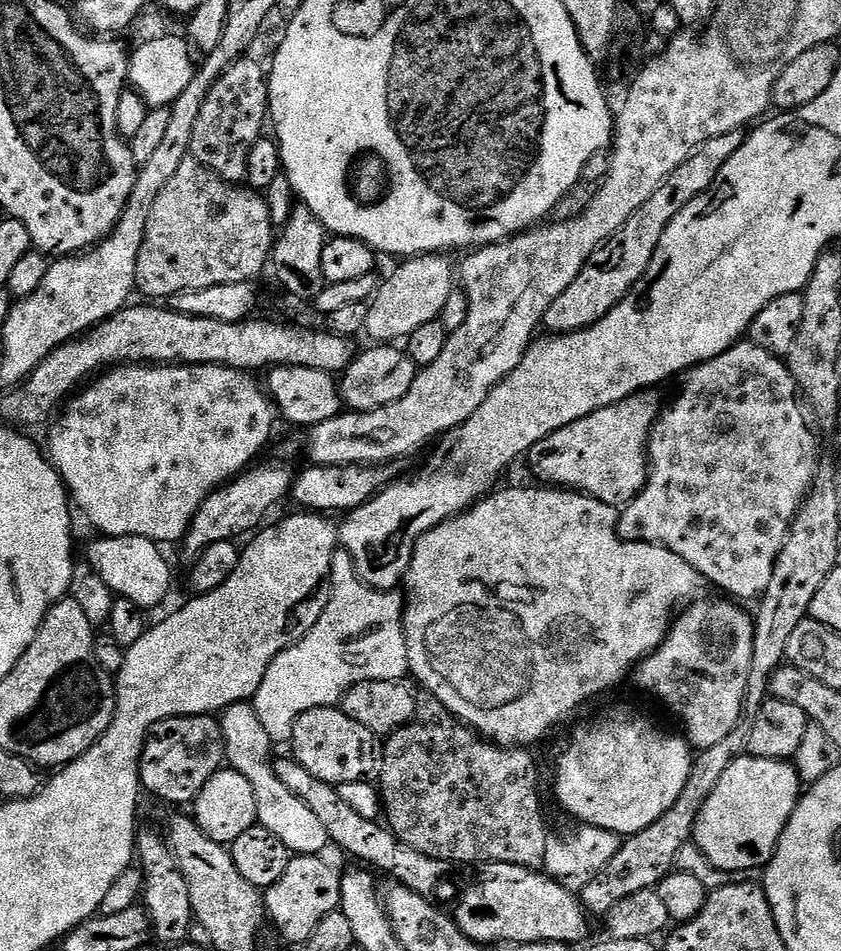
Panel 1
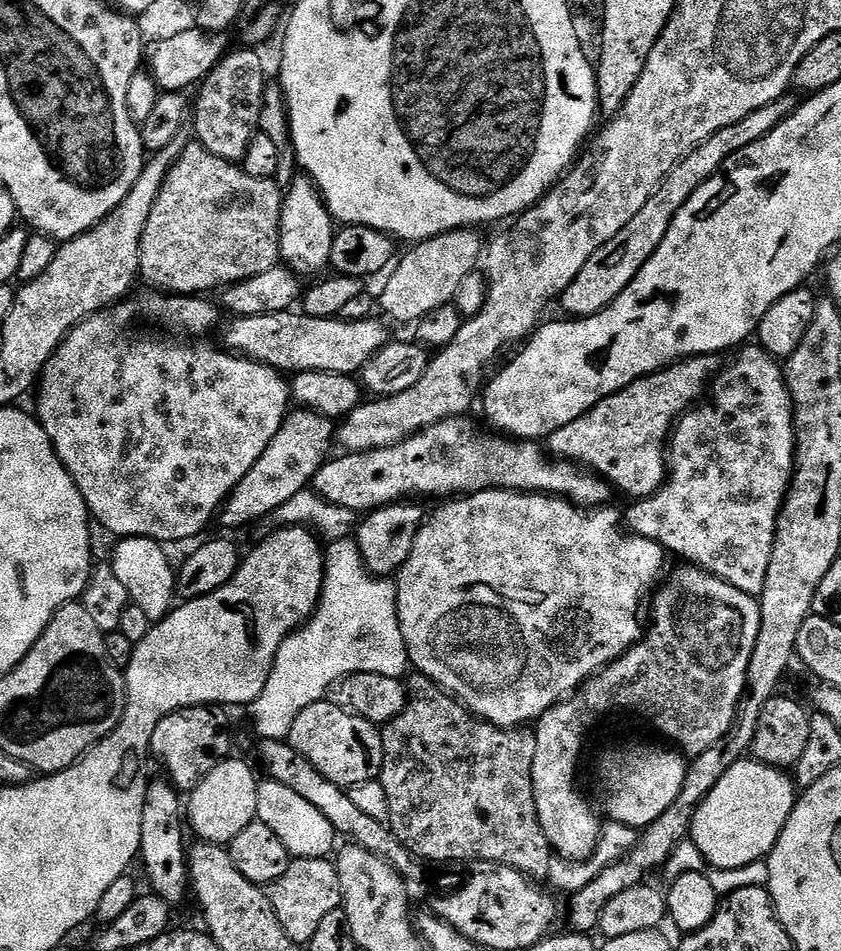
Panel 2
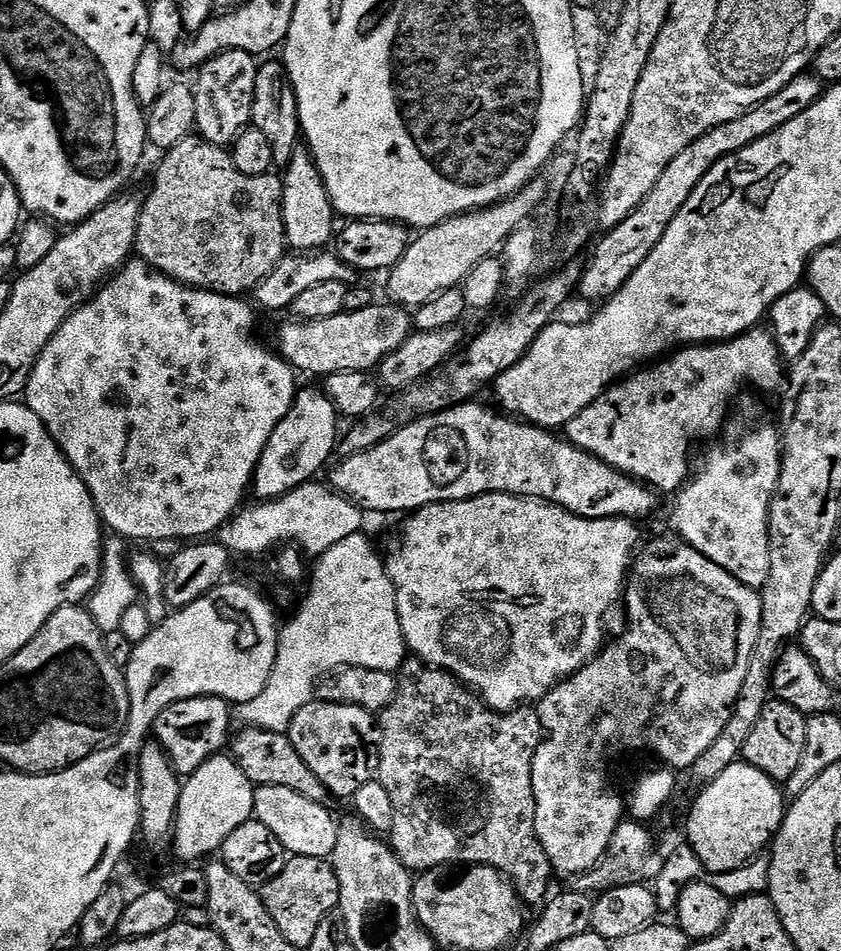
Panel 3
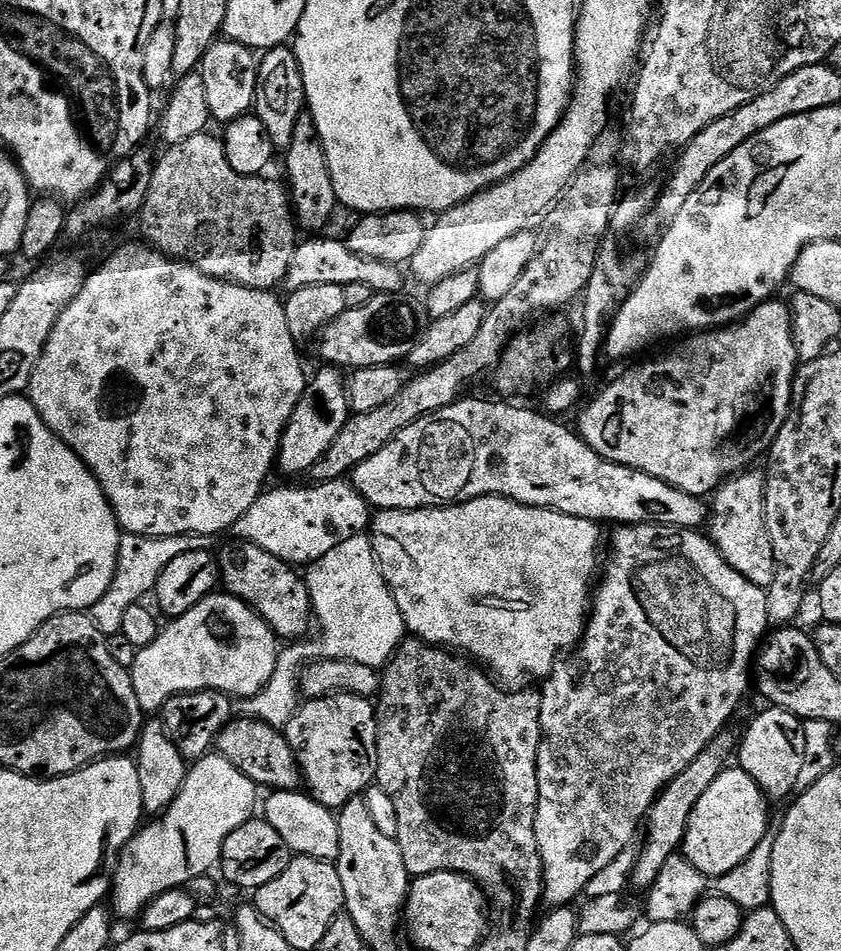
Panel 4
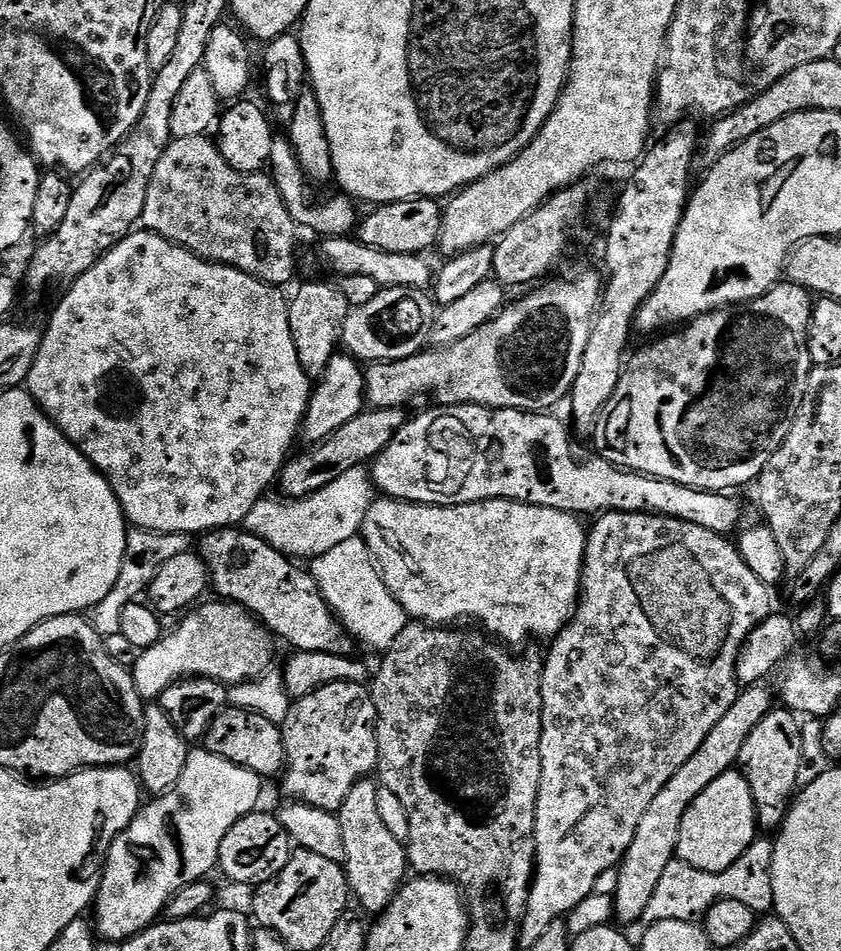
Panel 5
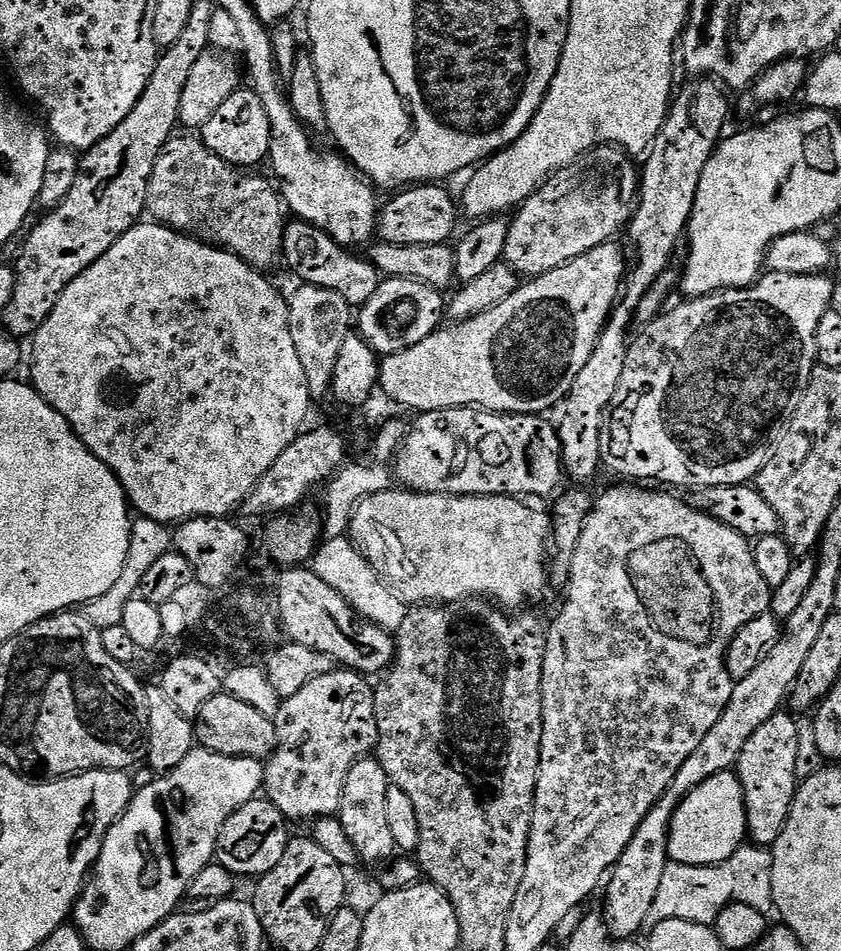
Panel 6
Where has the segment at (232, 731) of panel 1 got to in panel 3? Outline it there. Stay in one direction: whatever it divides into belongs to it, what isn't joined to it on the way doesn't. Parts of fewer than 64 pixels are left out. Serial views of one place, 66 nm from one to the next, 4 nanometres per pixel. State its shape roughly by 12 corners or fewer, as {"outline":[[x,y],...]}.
{"outline":[[256,788],[254,816],[292,856],[331,857],[337,817],[294,790]]}

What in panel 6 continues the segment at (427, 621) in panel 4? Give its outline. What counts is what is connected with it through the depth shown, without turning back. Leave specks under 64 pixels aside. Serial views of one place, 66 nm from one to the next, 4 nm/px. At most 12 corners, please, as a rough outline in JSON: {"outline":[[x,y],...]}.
{"outline":[[367,496],[350,539],[409,606],[548,588],[514,496]]}

